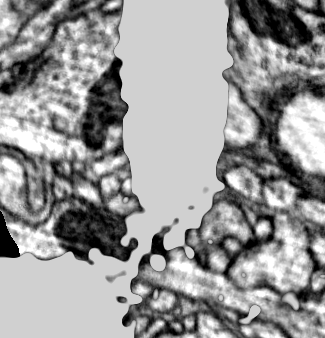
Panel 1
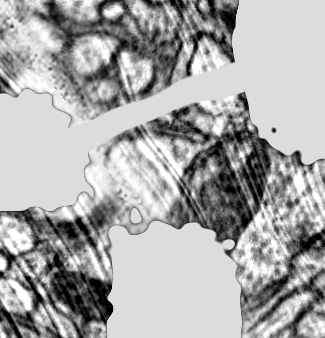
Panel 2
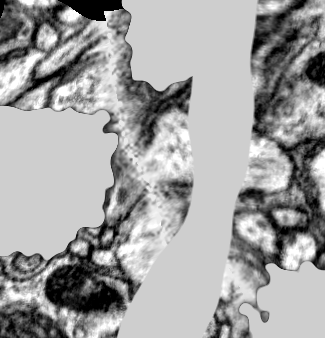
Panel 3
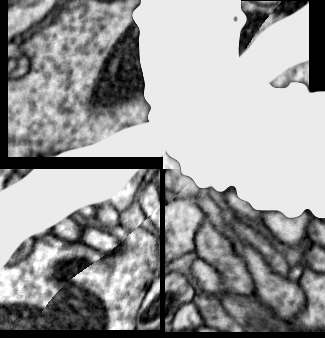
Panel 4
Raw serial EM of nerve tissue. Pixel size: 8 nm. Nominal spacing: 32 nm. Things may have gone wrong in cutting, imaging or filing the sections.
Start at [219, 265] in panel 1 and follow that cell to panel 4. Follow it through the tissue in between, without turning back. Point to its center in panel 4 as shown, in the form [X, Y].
[202, 272]

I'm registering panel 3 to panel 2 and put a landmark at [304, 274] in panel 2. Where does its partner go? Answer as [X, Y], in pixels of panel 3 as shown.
[46, 89]

